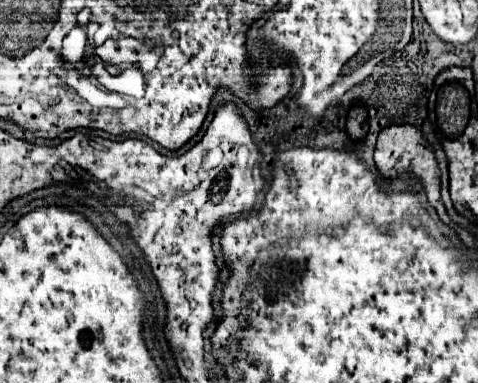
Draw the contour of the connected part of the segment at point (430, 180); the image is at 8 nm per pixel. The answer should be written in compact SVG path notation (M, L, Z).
M392 124L392 126L384 128L378 136L374 162L376 162L376 168L380 170L380 174L386 178L396 178L404 170L410 170L412 174L416 174L426 188L428 202L432 206L436 206L436 156L434 156L432 146L426 142L426 138L422 136L422 132L416 126Z

